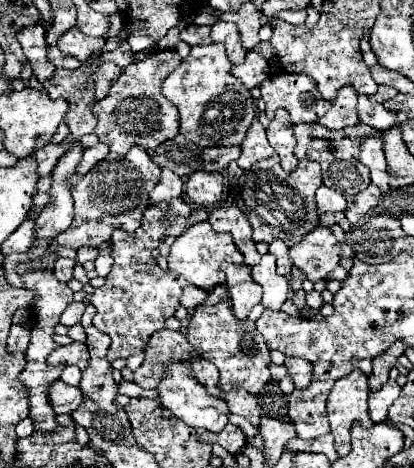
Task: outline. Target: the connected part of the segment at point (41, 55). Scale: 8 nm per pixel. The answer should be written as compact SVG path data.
M41 23L33 27L25 27L17 33L17 41L23 47L25 57L33 67L33 75L39 81L49 79L55 73L55 65L47 59L47 43L45 43L45 27Z

